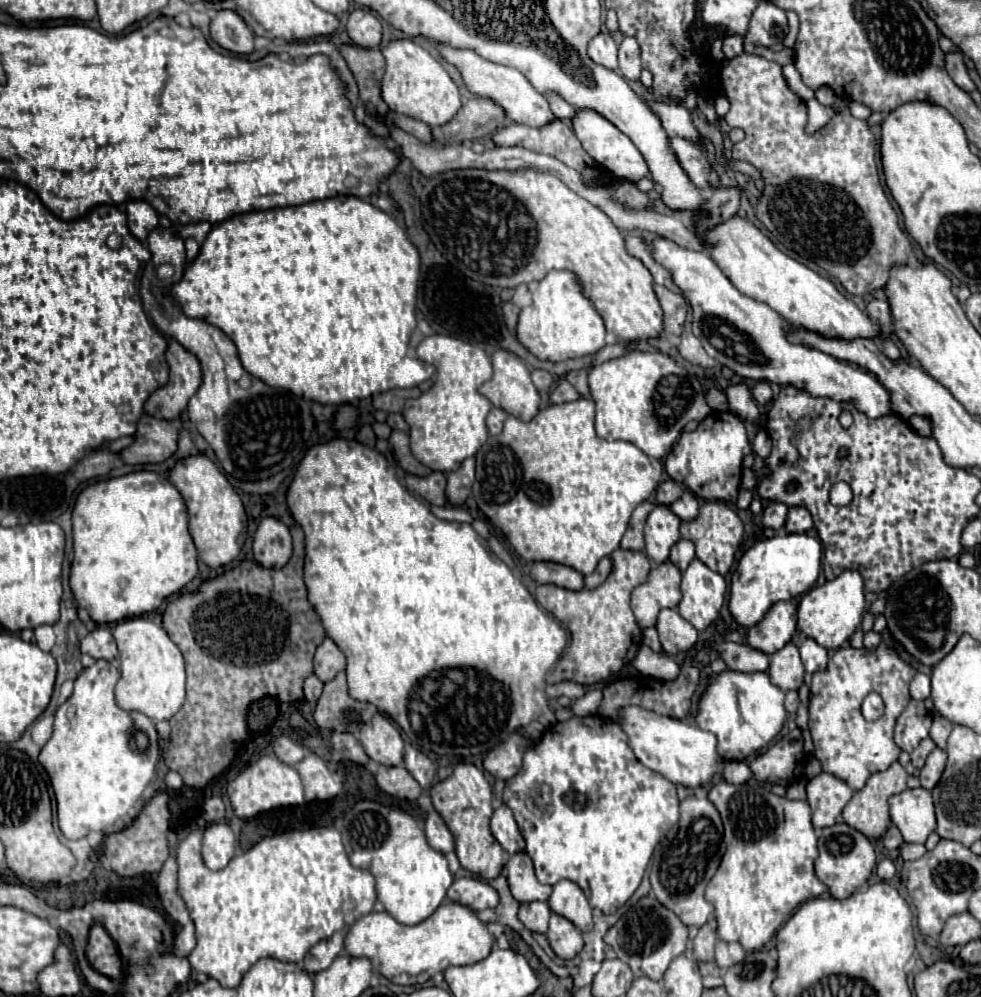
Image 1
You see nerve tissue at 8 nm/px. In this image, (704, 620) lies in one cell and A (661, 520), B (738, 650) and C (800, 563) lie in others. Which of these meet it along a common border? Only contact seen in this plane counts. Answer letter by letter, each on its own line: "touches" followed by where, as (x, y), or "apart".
A: apart
B: apart
C: touches (726, 596)

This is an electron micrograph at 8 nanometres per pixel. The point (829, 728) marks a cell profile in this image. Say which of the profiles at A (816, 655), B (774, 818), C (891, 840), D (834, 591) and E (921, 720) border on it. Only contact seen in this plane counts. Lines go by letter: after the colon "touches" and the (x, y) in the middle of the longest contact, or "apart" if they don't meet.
A: touches (825, 667)
B: apart
C: apart
D: touches (839, 647)
E: touches (894, 726)

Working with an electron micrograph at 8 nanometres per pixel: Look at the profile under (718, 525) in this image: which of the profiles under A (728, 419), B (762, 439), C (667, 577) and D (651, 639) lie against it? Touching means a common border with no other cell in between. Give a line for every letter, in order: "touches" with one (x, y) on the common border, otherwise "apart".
A: touches (717, 500)
B: apart
C: apart
D: apart

